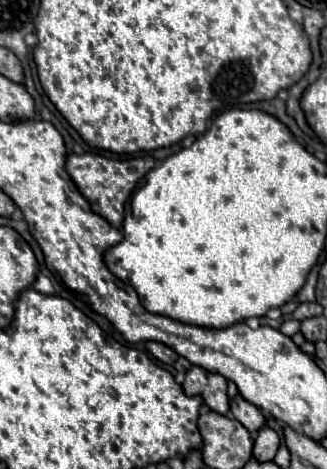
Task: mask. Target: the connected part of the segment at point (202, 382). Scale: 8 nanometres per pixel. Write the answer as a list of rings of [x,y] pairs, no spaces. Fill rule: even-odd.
[[[191,367],[185,375],[183,389],[187,395],[203,397],[205,405],[213,411],[227,415],[229,413],[229,399],[227,399],[227,379],[219,373],[209,373],[203,367]]]

